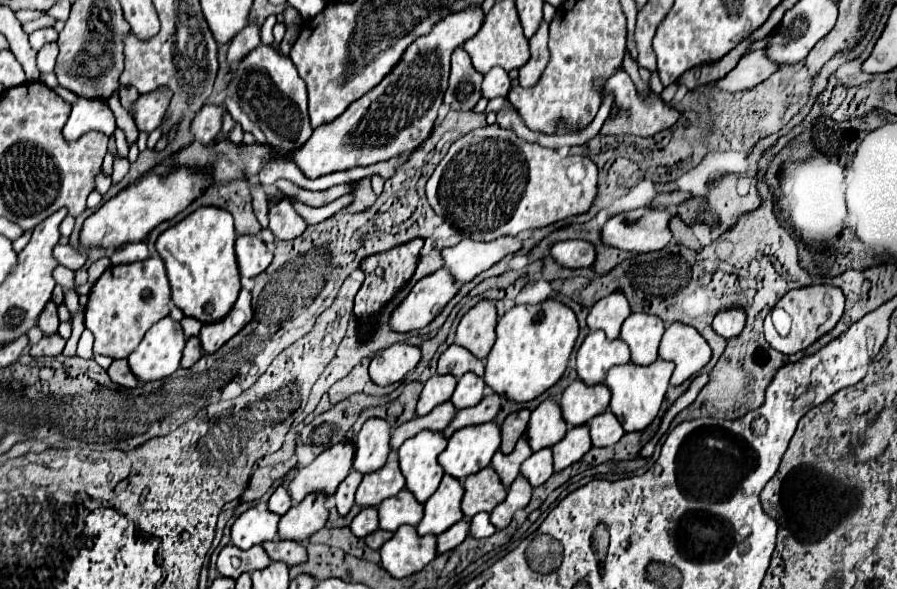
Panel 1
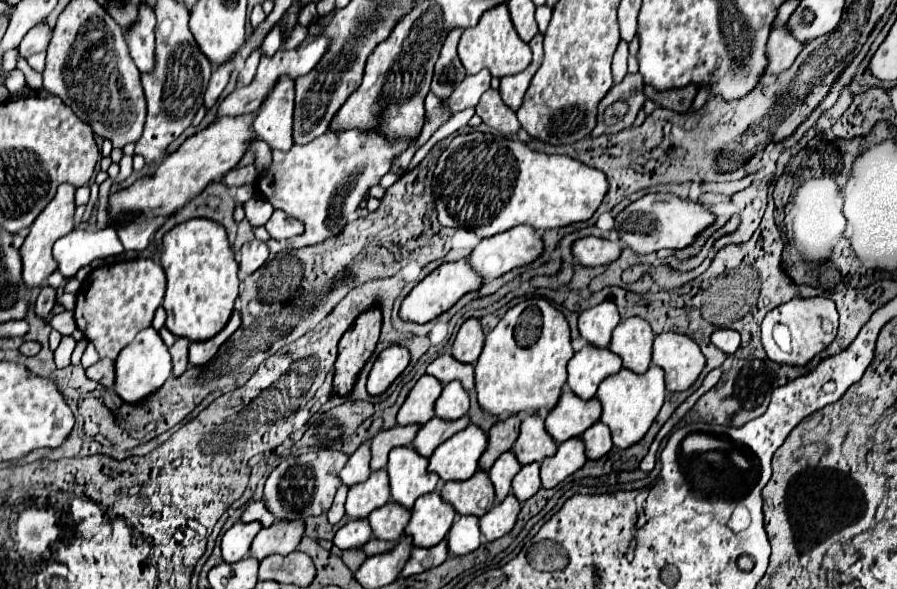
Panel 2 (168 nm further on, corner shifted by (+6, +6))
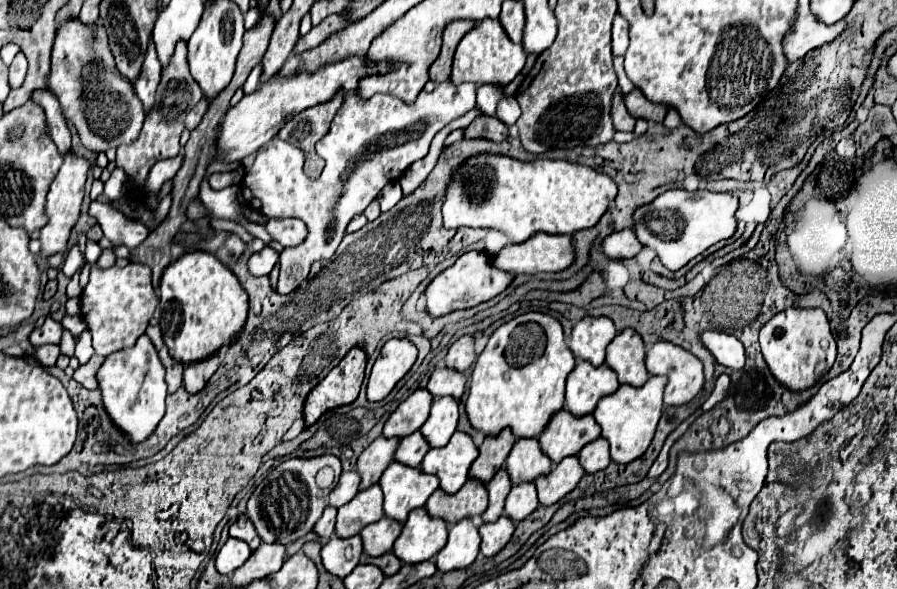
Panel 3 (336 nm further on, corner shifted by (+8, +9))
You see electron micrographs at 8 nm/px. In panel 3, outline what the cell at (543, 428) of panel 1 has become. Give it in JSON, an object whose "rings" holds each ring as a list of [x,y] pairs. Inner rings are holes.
{"rings":[[[519,439],[507,457],[507,473],[513,485],[535,481],[551,471],[551,461],[541,453],[537,439]]]}

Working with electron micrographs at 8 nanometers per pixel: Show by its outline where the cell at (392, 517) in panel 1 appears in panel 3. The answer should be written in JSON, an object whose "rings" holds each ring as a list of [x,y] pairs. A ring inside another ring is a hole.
{"rings":[[[389,517],[379,519],[377,523],[367,525],[361,531],[363,539],[363,553],[367,557],[381,557],[385,553],[391,553],[391,545],[401,533],[401,523],[391,521]]]}

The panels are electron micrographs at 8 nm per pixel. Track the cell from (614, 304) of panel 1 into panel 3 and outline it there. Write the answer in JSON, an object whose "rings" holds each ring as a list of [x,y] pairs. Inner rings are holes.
{"rings":[[[583,317],[575,323],[569,349],[577,359],[589,361],[591,365],[605,363],[605,349],[615,337],[615,325],[607,317]]]}

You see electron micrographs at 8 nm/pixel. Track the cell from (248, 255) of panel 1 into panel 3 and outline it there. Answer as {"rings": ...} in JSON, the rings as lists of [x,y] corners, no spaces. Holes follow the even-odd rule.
{"rings":[[[265,247],[263,251],[259,253],[253,253],[247,261],[247,267],[251,271],[251,275],[255,277],[261,277],[261,275],[269,275],[273,271],[273,267],[277,265],[279,261],[279,253],[271,247]]]}

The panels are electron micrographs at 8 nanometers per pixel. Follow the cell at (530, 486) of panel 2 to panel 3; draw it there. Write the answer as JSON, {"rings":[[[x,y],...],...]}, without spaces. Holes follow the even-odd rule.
{"rings":[[[521,483],[511,489],[505,501],[505,517],[509,517],[513,523],[521,523],[525,517],[529,517],[539,507],[537,491],[533,483]]]}

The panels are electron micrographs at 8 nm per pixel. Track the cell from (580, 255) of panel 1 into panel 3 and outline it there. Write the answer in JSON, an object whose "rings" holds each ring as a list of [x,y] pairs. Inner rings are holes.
{"rings":[[[621,229],[605,237],[601,249],[609,259],[631,259],[631,257],[637,257],[643,245],[639,243],[633,229]]]}

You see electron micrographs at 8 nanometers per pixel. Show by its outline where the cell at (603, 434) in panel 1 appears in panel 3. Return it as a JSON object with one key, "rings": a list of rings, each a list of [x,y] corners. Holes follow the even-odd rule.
{"rings":[[[599,437],[597,441],[589,443],[587,447],[583,447],[577,455],[581,467],[585,469],[585,473],[597,473],[603,471],[611,459],[609,459],[609,449],[607,449],[607,441],[603,437]]]}

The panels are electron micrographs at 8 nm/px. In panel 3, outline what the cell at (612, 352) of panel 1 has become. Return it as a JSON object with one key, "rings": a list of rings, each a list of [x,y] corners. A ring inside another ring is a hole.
{"rings":[[[581,361],[567,377],[565,409],[573,417],[591,415],[599,399],[615,393],[617,387],[617,377],[611,369],[607,369],[607,365],[593,367],[587,361]]]}

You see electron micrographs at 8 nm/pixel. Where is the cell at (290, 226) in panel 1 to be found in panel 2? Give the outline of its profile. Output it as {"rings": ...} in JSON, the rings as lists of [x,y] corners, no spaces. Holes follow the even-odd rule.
{"rings":[[[273,210],[273,214],[267,220],[265,228],[271,234],[271,238],[275,238],[275,240],[289,240],[289,238],[293,238],[293,236],[303,232],[301,220],[291,218],[289,214],[285,214],[281,210]]]}

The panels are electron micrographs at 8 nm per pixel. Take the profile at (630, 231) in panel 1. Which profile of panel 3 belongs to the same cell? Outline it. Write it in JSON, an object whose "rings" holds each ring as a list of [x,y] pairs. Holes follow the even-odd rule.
{"rings":[[[669,189],[659,195],[653,203],[643,205],[635,213],[635,233],[645,247],[651,247],[661,263],[669,271],[679,271],[691,259],[707,251],[711,245],[733,237],[737,229],[735,211],[739,207],[739,199],[727,191],[685,191],[685,189]]]}

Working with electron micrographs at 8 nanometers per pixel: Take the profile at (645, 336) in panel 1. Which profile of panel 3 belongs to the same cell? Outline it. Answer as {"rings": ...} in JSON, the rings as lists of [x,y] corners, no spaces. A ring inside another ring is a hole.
{"rings":[[[625,329],[611,341],[605,363],[617,373],[621,385],[643,387],[649,379],[645,369],[645,345],[633,329]]]}

